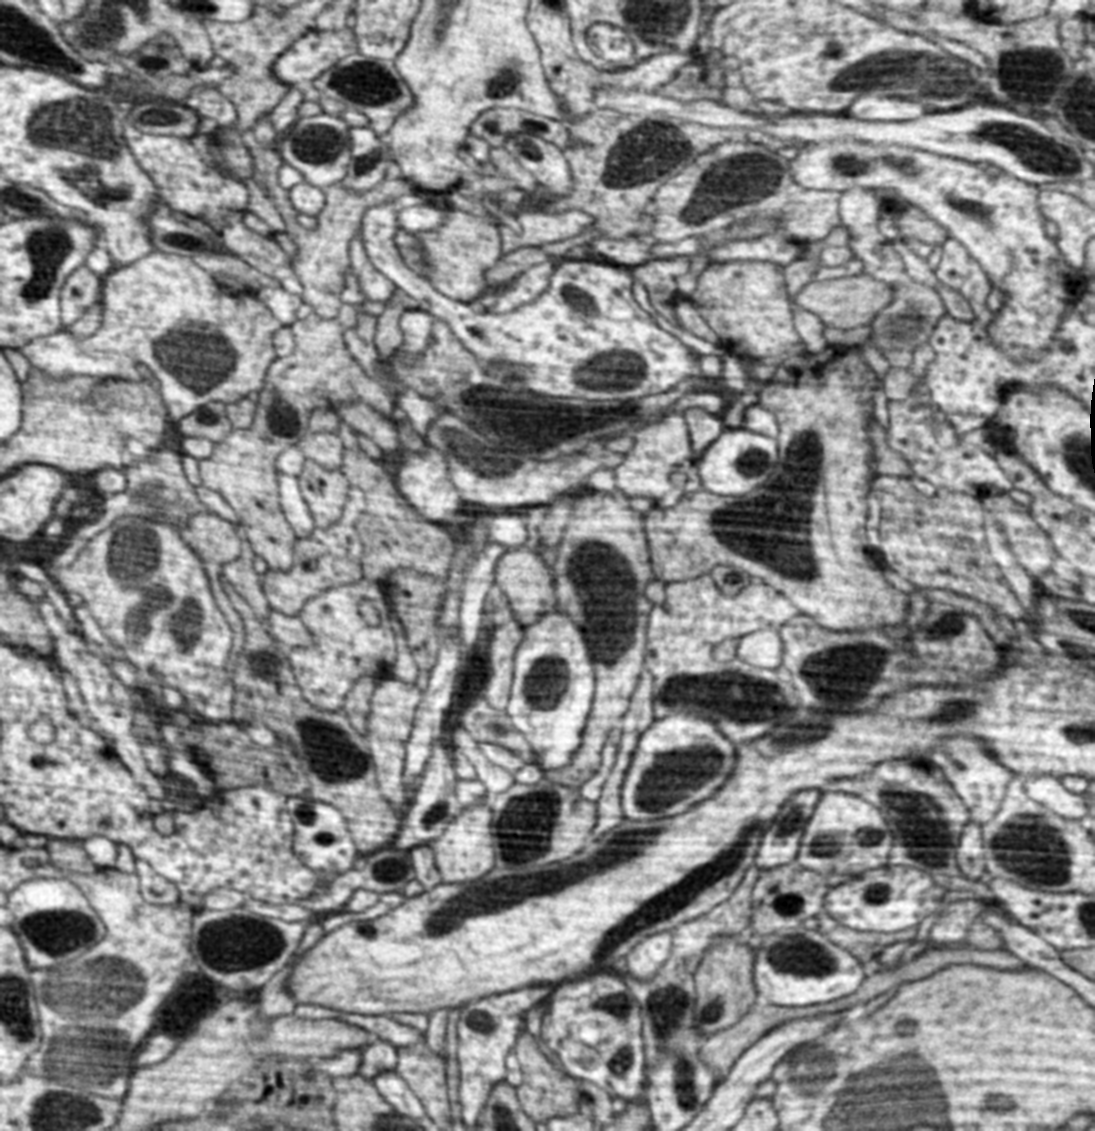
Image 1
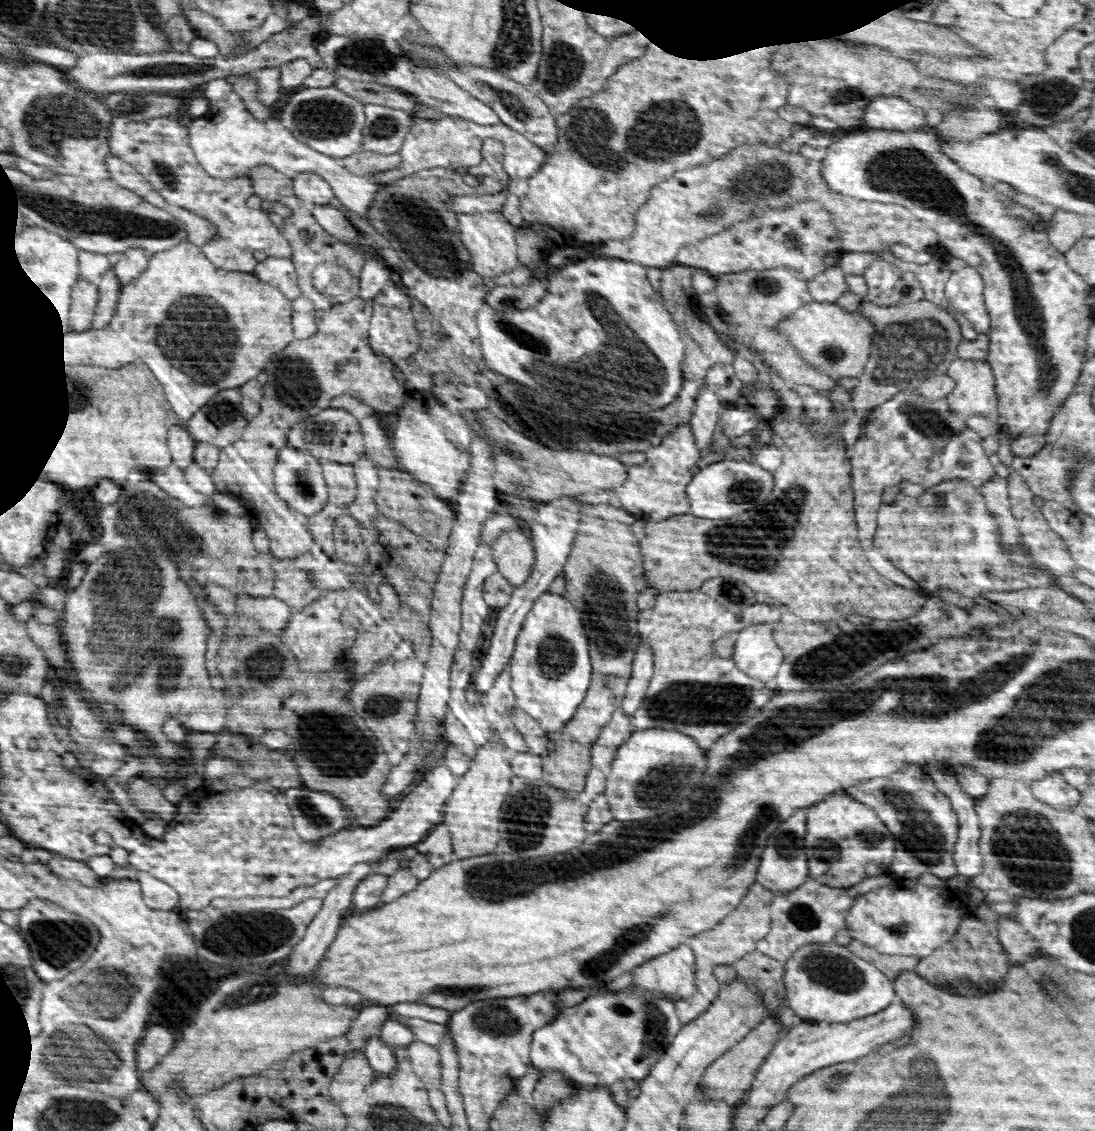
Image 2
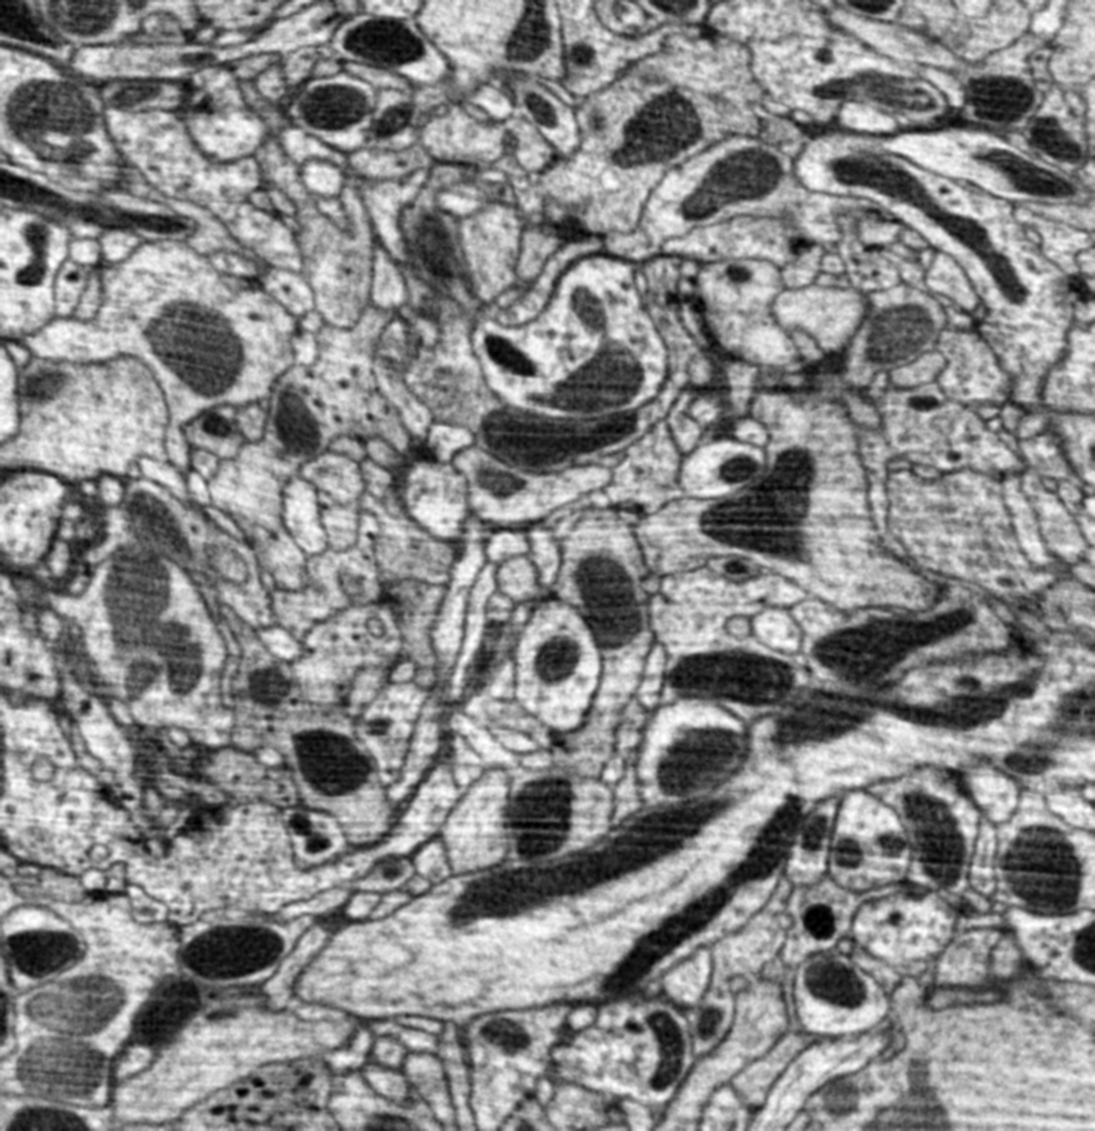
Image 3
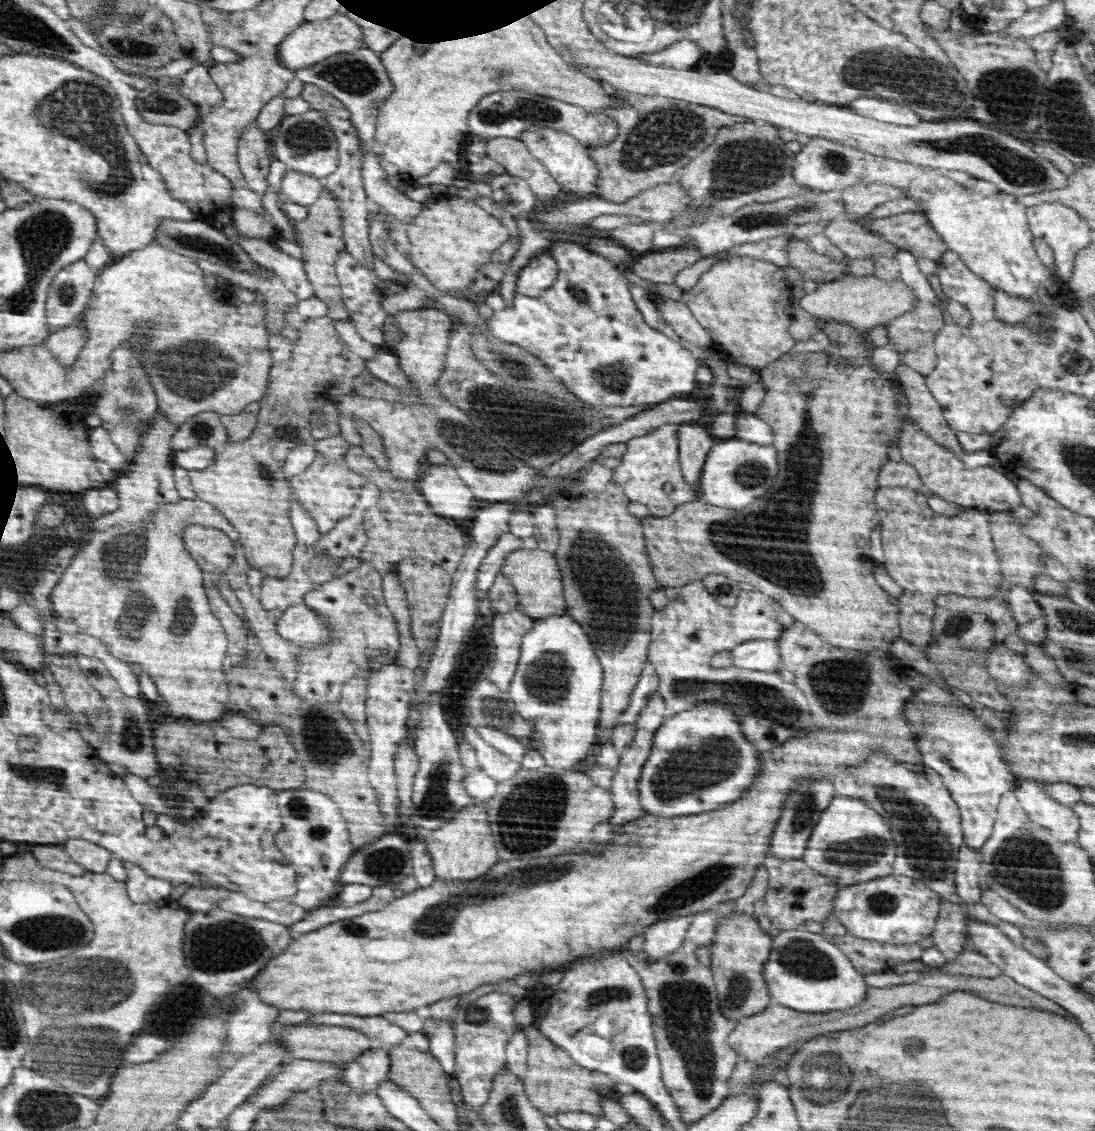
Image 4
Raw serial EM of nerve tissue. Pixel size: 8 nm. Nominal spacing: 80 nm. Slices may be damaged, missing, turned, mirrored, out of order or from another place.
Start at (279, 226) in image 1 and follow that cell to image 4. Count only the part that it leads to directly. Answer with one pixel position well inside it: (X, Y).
(248, 86)

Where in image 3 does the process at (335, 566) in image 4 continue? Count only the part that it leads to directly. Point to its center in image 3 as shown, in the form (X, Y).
(299, 612)

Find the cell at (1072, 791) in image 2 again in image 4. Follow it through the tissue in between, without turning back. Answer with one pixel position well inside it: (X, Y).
(1063, 823)

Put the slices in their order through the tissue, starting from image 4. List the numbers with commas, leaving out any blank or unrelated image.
4, 1, 3, 2

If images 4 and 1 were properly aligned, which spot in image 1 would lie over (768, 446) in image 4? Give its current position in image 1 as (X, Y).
(774, 435)

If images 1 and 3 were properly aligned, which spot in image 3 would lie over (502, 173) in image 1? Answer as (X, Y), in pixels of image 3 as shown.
(521, 143)

